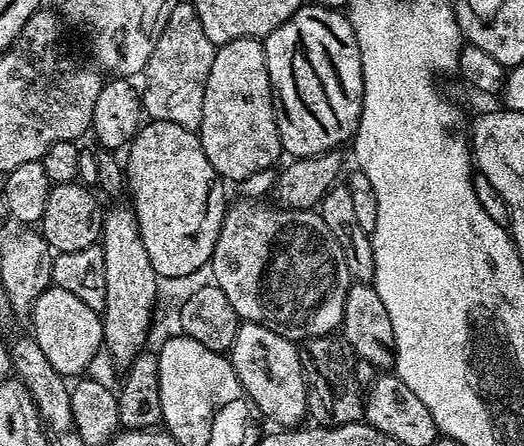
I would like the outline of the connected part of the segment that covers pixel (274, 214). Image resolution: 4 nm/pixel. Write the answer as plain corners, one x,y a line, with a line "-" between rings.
239,199
228,208
227,214
223,216
223,226
221,227
221,231
219,232
219,238
217,239
217,243
215,244
215,250
213,251
213,255
211,256
209,262
209,270
211,269
211,273
213,276
213,283
217,287
221,287
221,291
225,291
225,296
229,298
229,303
233,303
233,311
237,311
237,315
239,316
240,322
244,321
252,321
253,323
257,323
258,325
264,325
265,327
269,327
269,331
277,331
277,335
281,335
285,339
289,339
290,341
294,341
296,343
302,343
304,341
308,341
309,339
313,339
314,337
326,337
328,335
334,334
336,330
342,326
343,316
345,315
345,295
347,294
347,289
350,285
353,284
351,276
349,275
349,271
345,267
345,255
341,255
341,247
337,247
337,239
333,239
333,231
329,231
329,227
325,227
325,223
321,218
319,218
318,212
312,211
310,209
284,209
282,207
276,207
274,204
271,205
263,205
267,203
260,203
255,199

